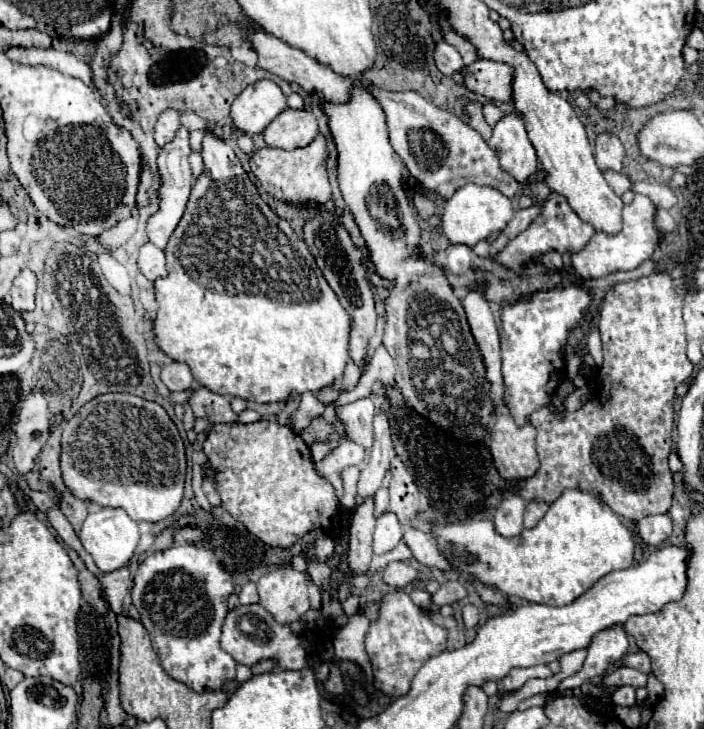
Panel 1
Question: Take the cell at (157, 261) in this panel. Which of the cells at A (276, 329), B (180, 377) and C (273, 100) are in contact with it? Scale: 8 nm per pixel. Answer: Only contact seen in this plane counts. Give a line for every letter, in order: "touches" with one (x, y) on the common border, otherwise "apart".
A: touches (165, 266)
B: apart
C: apart

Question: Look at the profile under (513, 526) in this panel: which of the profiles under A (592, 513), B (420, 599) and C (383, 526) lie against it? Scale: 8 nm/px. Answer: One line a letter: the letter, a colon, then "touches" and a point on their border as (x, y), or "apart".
A: touches (505, 536)
B: apart
C: apart

